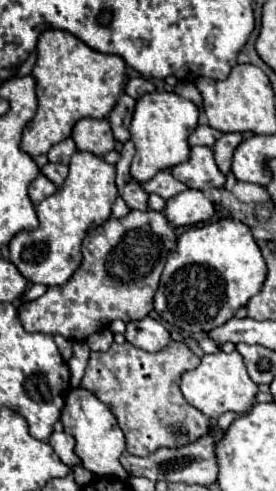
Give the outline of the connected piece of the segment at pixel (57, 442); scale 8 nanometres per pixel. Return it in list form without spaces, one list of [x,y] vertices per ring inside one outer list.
[[[53,432],[51,438],[49,438],[49,444],[53,446],[53,450],[61,458],[61,462],[67,464],[69,468],[73,468],[73,466],[77,466],[81,462],[81,458],[77,458],[77,454],[73,450],[75,442],[73,442],[71,434],[67,434],[67,432]]]

